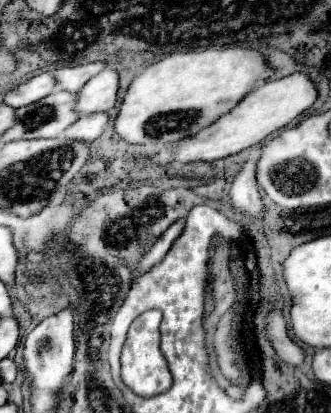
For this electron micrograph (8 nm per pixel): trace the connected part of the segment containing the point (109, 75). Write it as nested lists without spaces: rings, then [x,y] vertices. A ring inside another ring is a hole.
[[[104,69],[76,93],[76,113],[78,115],[90,115],[98,111],[108,113],[116,107],[116,93],[118,73],[112,69]]]

